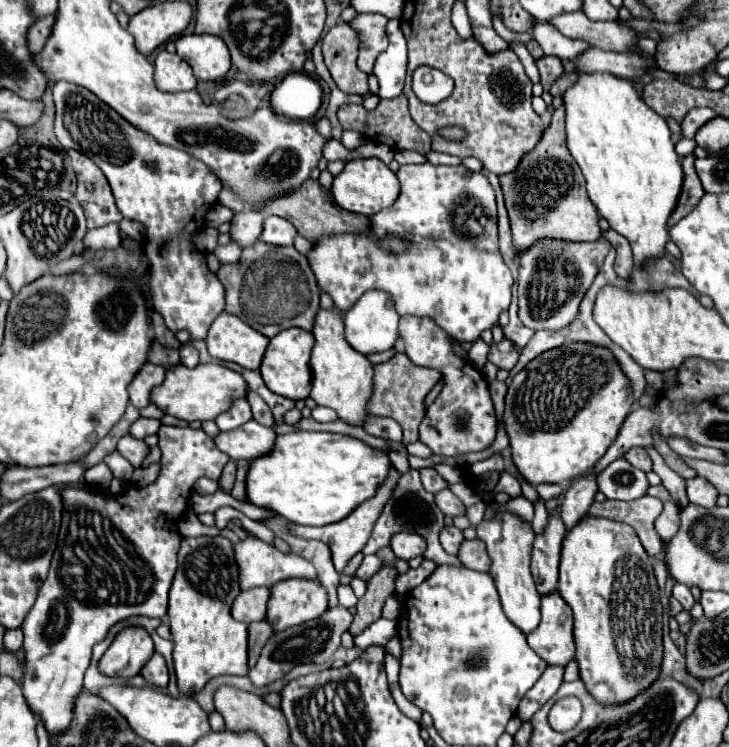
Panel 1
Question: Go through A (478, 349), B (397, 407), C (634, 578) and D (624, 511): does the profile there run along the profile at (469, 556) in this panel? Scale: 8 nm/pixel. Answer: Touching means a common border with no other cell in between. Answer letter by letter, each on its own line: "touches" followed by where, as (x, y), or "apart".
A: apart
B: apart
C: apart
D: apart

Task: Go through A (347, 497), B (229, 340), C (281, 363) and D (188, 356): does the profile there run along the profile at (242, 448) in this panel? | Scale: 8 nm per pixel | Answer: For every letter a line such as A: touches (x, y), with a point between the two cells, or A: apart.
A: touches (268, 454)
B: apart
C: apart
D: apart

